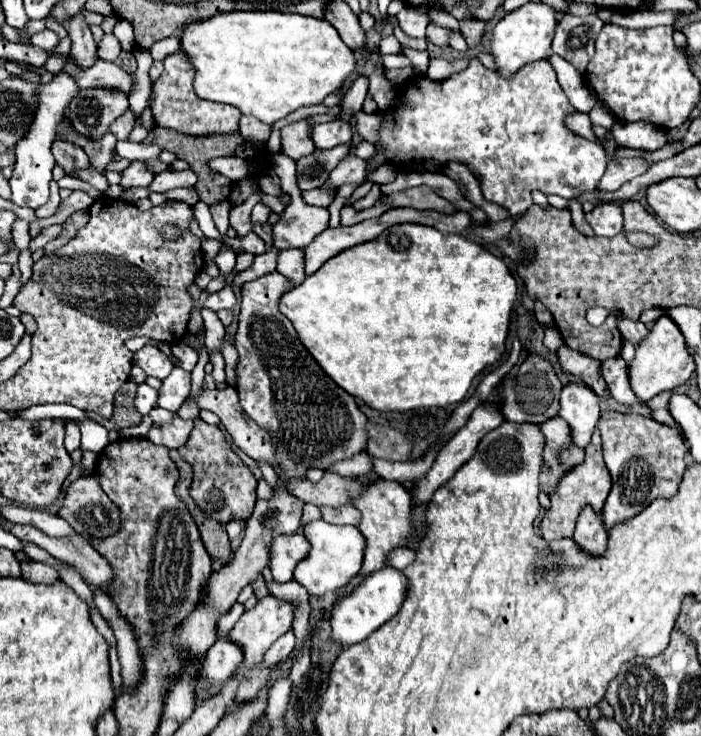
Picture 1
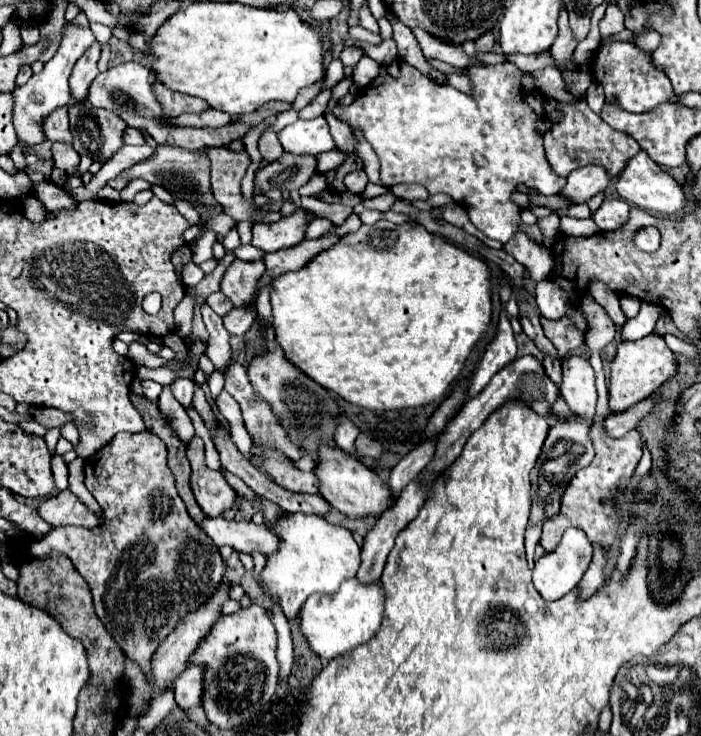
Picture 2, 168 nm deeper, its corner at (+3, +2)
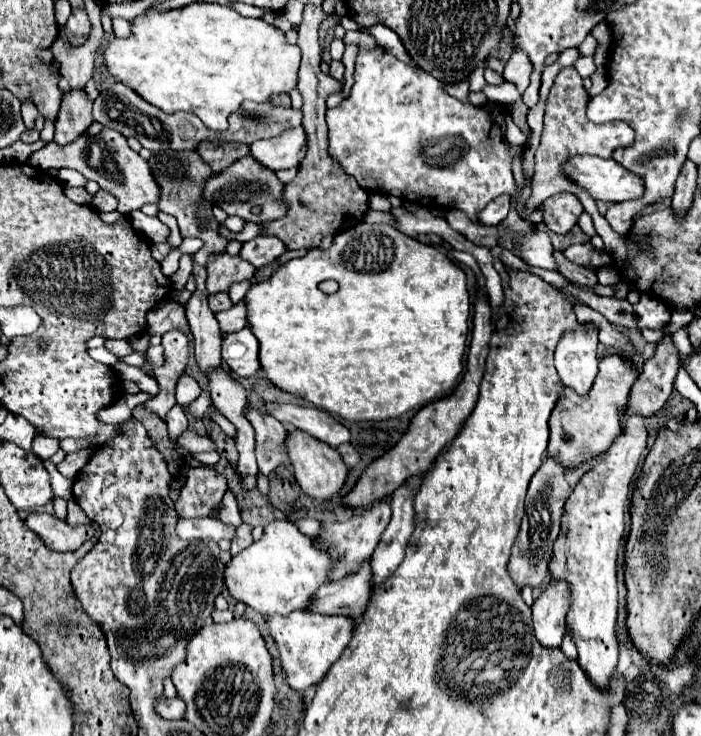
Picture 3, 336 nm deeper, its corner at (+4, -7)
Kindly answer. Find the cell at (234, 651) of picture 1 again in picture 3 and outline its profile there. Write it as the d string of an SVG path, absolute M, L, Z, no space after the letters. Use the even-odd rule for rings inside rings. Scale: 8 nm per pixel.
M159 697L157 699L157 713L165 719L183 719L185 709L187 709L187 705L183 705L183 701L179 701L179 697L173 697L173 699Z

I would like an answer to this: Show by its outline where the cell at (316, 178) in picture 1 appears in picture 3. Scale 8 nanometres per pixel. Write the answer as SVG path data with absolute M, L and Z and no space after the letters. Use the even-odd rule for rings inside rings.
M247 155L235 161L235 165L231 165L223 173L213 175L211 181L207 181L203 195L213 205L221 207L227 215L237 215L245 221L267 223L287 215L287 203L283 201L283 185L285 183L277 177L273 169L259 165L251 155Z

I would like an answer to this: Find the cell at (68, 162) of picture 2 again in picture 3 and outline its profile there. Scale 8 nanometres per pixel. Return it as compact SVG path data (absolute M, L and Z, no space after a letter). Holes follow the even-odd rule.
M71 89L63 95L59 117L55 121L55 143L71 143L93 123L91 105L93 101L85 89Z

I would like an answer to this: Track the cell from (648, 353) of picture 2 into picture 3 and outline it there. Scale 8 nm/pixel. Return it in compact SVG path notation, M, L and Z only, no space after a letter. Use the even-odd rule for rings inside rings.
M607 355L599 361L599 373L595 377L595 383L593 383L593 389L585 395L585 397L579 397L573 389L569 387L563 387L561 389L561 395L555 403L555 409L549 417L549 455L555 455L563 467L575 467L579 465L581 461L585 461L587 457L595 455L595 453L601 453L605 449L611 447L611 441L615 441L615 437L619 437L619 419L621 419L621 413L623 409L627 407L627 401L629 401L629 393L631 393L631 385L639 379L639 373L635 373L635 369L631 369L631 365L627 365L627 361L623 361L623 357L619 355Z

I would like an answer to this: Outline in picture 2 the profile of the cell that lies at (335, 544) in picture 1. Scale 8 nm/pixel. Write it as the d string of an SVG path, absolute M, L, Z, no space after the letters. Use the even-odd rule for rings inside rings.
M286 514L270 524L278 536L278 550L266 556L266 566L258 578L262 592L276 598L289 621L295 620L300 604L316 592L336 592L344 580L356 576L360 566L360 546L354 542L352 532L330 524L316 514Z

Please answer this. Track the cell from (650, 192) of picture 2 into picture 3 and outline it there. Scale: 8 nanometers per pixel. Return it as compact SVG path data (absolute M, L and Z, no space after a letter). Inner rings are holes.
M591 155L573 157L565 165L565 175L585 187L593 199L621 203L639 199L645 193L645 183L615 159L601 159Z

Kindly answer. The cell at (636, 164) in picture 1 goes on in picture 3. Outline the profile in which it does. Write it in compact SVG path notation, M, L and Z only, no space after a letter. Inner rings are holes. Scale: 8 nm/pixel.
M557 193L543 201L545 225L555 233L567 233L583 213L583 205L573 193Z

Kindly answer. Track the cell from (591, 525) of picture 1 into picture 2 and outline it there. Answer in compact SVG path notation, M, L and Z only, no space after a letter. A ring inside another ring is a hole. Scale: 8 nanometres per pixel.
M568 528L568 532L564 532L556 550L548 552L540 560L536 560L536 566L532 570L532 584L546 602L554 602L554 600L566 596L572 588L576 588L576 584L580 582L582 574L586 572L590 560L592 560L592 546L588 544L588 538L584 536L584 532L580 532L576 528Z

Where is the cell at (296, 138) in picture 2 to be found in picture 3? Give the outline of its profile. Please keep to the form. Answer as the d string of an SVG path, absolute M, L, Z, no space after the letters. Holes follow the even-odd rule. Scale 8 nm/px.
M303 127L285 129L279 137L255 141L251 145L251 155L261 165L275 171L297 167L303 155L307 155L307 133L303 133Z

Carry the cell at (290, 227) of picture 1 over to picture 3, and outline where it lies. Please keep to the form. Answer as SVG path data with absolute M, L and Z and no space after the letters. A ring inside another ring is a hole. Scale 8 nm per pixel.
M259 235L247 243L243 243L241 249L241 257L245 261L249 261L253 267L263 267L273 263L275 259L279 259L283 253L287 251L287 247L283 247L283 241L279 241L275 235Z

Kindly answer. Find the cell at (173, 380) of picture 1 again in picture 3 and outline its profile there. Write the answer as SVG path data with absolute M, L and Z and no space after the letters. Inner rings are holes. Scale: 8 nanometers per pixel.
M175 405L175 407L169 411L169 415L167 415L167 425L169 425L169 435L171 435L173 439L177 439L177 435L179 435L181 431L185 431L185 427L187 427L187 411L185 411L185 407Z

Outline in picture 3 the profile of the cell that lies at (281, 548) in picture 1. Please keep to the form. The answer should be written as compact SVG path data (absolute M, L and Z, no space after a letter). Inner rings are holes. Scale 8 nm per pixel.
M205 517L205 519L179 519L177 533L181 539L211 539L211 541L233 541L235 527L223 523L219 517Z

